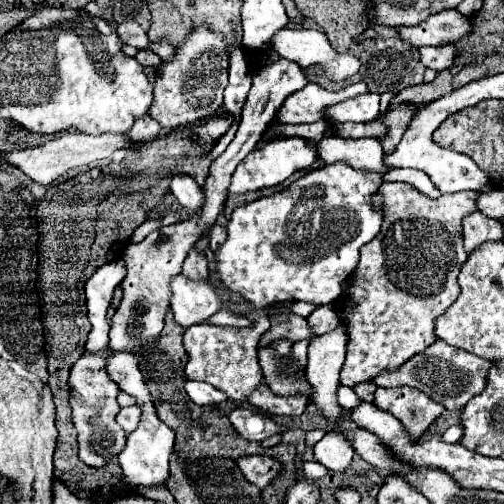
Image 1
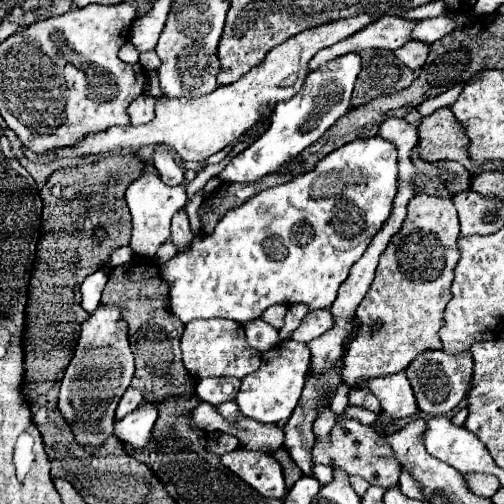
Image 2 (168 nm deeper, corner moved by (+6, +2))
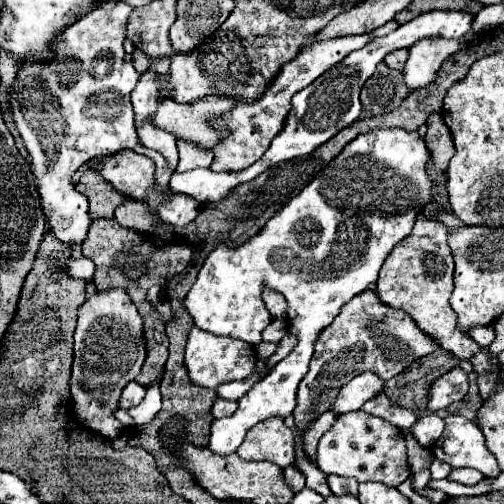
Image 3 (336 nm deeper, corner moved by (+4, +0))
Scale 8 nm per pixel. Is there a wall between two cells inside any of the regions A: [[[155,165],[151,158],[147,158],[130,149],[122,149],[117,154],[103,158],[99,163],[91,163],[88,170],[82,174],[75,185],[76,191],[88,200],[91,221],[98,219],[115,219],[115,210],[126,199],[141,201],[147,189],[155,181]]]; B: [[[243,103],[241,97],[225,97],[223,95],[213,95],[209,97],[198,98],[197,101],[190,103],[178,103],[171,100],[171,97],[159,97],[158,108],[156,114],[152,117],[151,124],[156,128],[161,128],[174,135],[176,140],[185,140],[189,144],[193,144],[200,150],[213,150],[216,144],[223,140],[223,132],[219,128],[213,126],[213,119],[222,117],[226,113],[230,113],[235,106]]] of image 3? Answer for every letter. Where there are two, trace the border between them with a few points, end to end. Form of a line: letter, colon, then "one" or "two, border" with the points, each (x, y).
A: two, border (96, 164), (98, 172), (127, 198)
B: one

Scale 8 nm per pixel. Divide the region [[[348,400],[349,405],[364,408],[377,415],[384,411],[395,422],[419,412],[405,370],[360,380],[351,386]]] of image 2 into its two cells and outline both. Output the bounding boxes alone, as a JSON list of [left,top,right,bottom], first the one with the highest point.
[[351,370,419,422],[348,388,383,415]]

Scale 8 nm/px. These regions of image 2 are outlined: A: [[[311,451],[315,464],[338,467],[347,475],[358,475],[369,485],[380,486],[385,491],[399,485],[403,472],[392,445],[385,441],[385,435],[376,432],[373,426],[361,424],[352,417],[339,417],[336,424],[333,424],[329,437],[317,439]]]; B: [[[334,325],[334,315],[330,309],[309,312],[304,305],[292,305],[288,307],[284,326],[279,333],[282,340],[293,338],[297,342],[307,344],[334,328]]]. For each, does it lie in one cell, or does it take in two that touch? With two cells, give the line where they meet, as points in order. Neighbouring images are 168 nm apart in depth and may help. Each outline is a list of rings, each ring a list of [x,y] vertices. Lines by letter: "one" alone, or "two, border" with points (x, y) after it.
A: one
B: two, border (309, 313), (301, 320), (299, 326), (291, 334), (291, 337)

